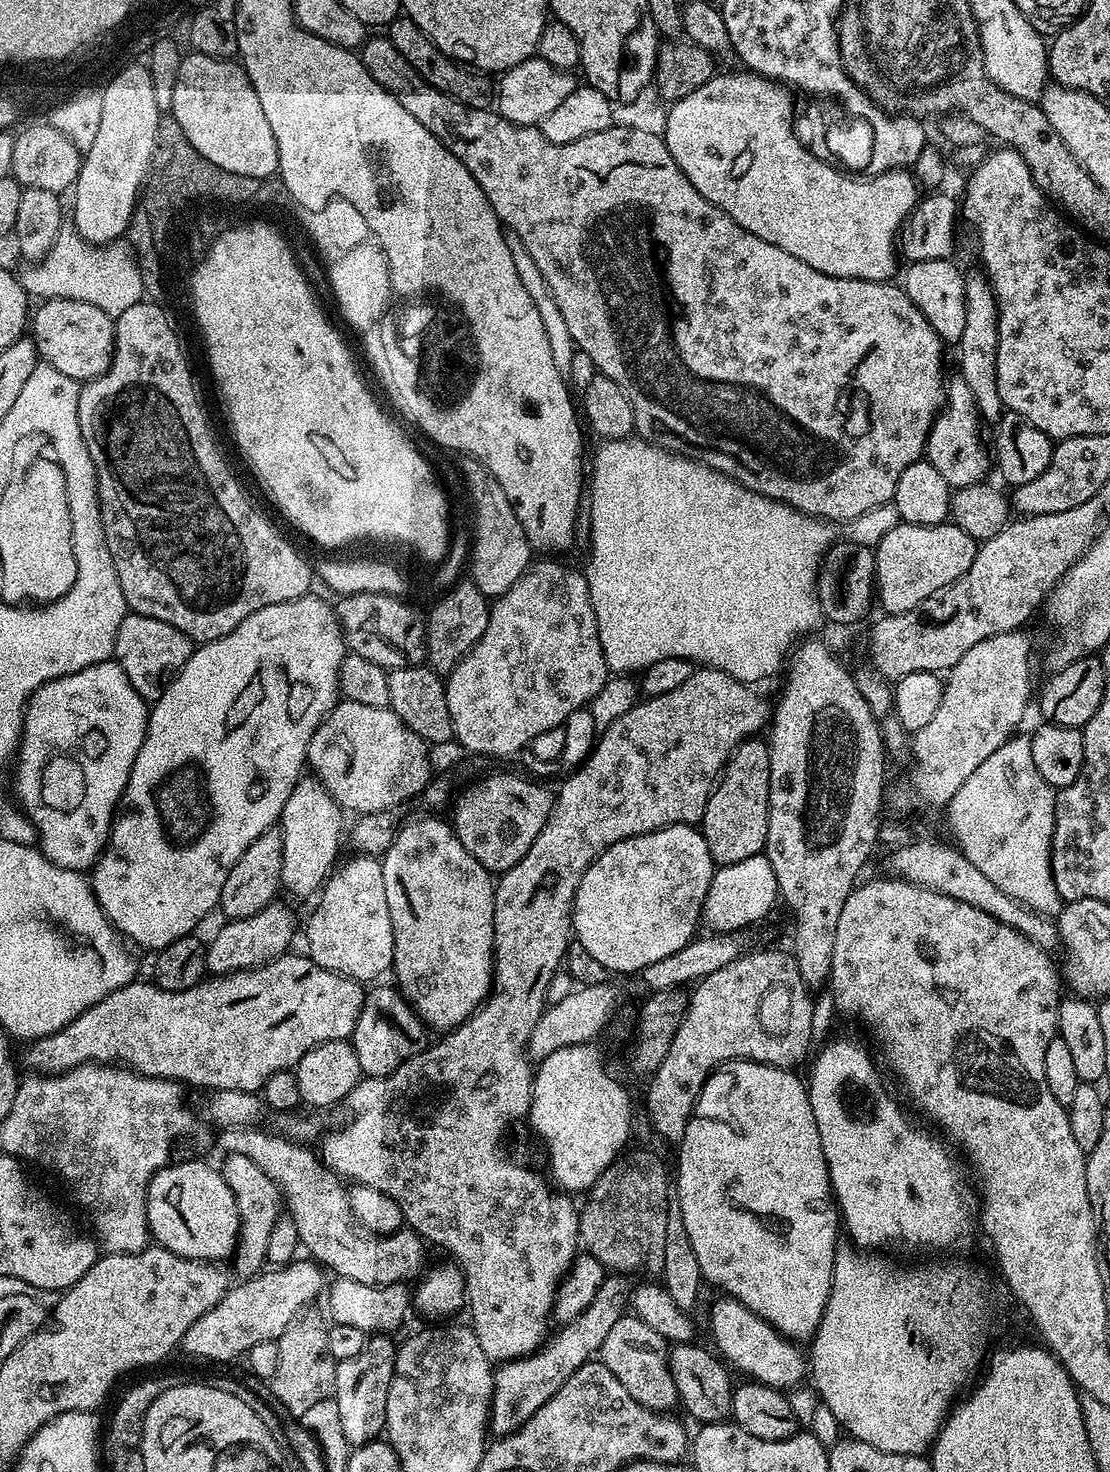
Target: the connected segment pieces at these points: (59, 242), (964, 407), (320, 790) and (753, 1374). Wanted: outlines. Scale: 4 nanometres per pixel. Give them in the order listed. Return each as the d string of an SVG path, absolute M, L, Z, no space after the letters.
M72 222L61 223L60 233L58 234L58 238L54 242L54 246L50 246L50 250L46 255L44 255L44 257L35 262L25 263L23 266L25 268L22 270L19 269L18 272L22 286L27 290L29 297L36 299L37 296L37 301L40 302L46 300L77 300L78 302L90 302L94 306L98 306L98 310L102 310L104 313L106 313L107 316L115 318L122 314L122 310L130 310L130 306L141 303L143 298L142 274L139 273L139 264L136 261L136 254L135 252L133 252L132 245L119 238L113 240L113 242L109 243L107 246L93 246L80 236L76 225L74 225Z
M958 374L947 381L944 407L940 409L936 419L932 421L932 429L928 431L926 458L946 478L949 489L979 484L990 472L990 452L984 449L984 440L980 437L982 421L976 409L974 398L970 394L970 386Z
M311 774L305 775L294 790L290 790L290 798L286 798L286 806L278 821L278 830L282 834L280 887L285 893L315 897L323 889L324 881L338 864L336 855L340 852L340 835L346 832L343 815L340 803Z
M721 1295L719 1299L713 1302L712 1313L708 1316L712 1323L715 1351L733 1369L736 1367L738 1371L745 1372L749 1381L781 1390L803 1385L806 1380L806 1356L800 1353L801 1345L783 1336L777 1328L758 1318L754 1310L742 1306L734 1297Z

